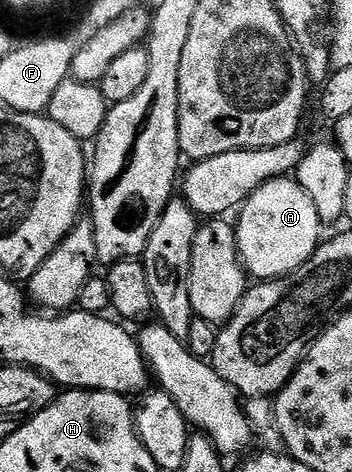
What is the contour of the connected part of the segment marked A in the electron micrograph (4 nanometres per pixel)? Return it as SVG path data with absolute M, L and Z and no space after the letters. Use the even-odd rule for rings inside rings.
M294 178L265 182L248 198L238 213L235 229L238 259L244 269L259 282L286 278L315 253L321 243L321 221L317 206Z

